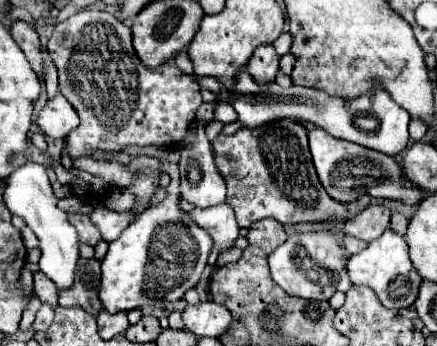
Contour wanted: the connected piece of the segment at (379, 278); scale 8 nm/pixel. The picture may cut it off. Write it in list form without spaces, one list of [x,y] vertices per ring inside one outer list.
[[[387,229],[379,239],[371,241],[361,253],[349,257],[347,261],[347,273],[353,285],[367,285],[375,291],[377,299],[387,307],[387,309],[405,309],[411,307],[417,299],[421,277],[413,269],[409,261],[409,247],[403,235],[393,233]]]

